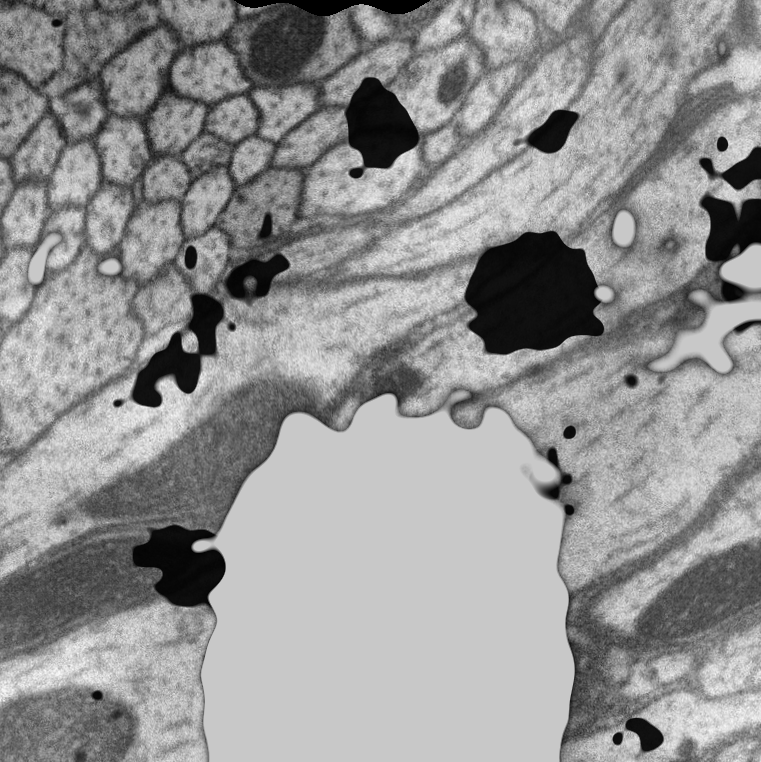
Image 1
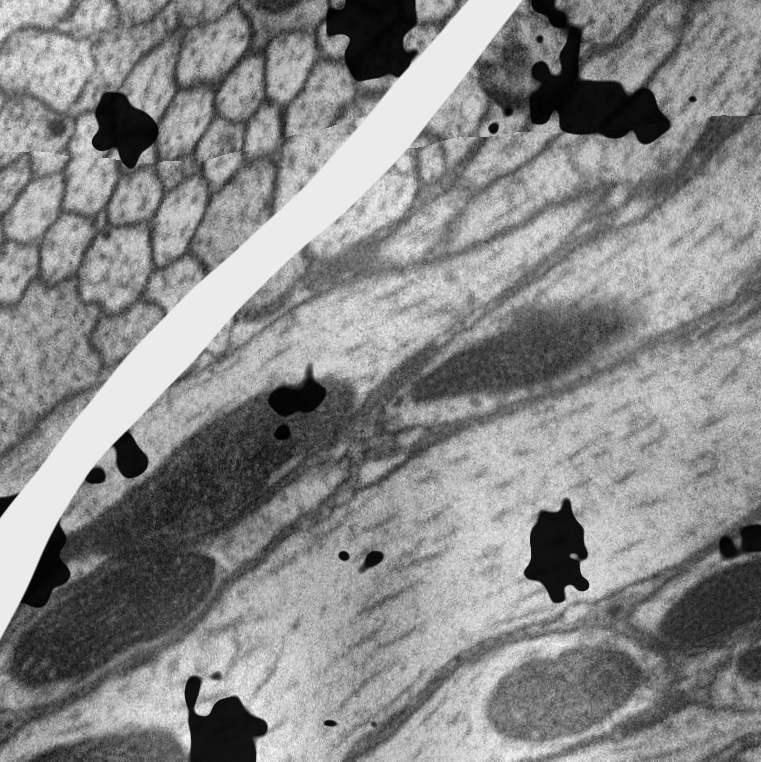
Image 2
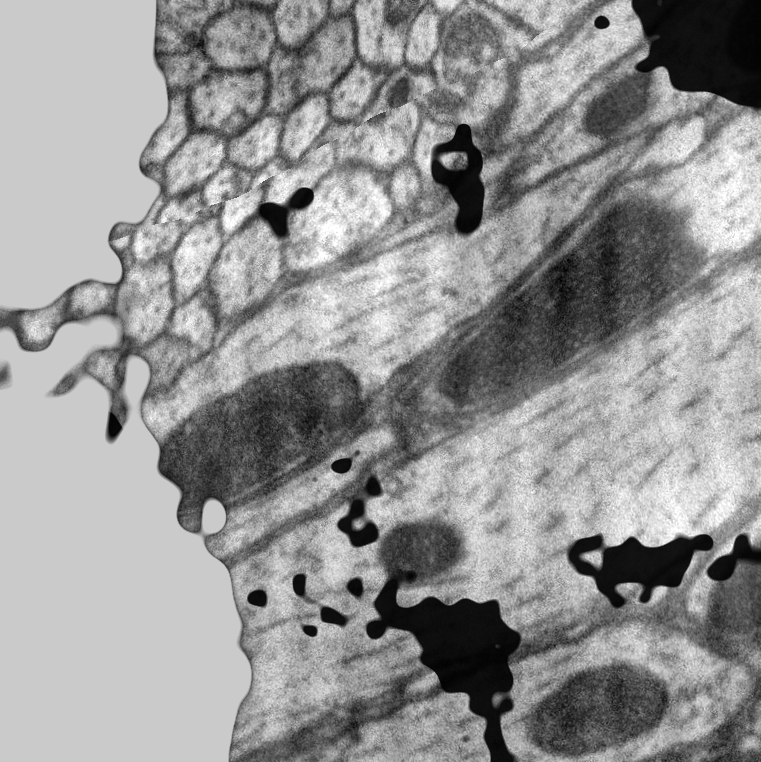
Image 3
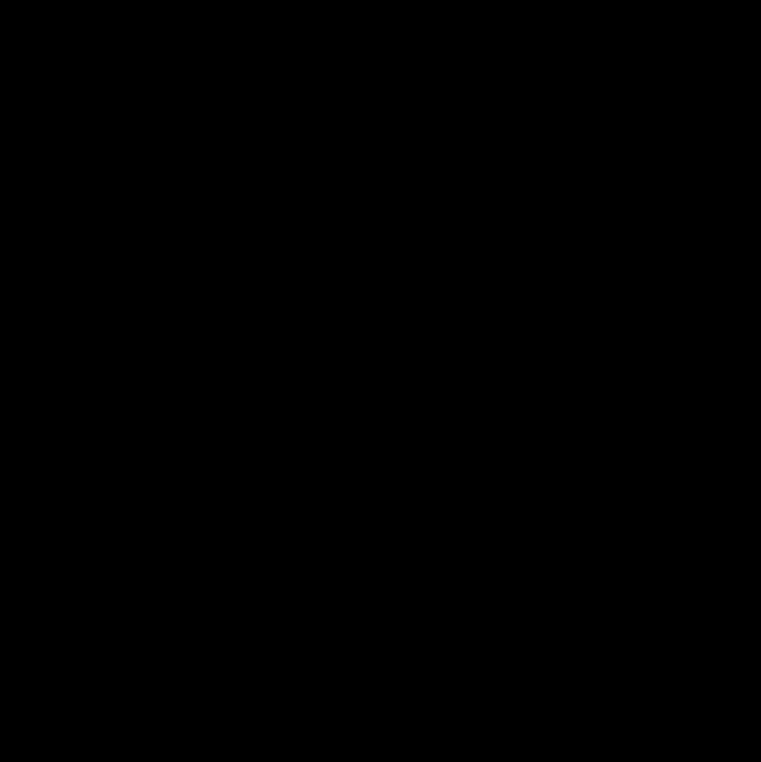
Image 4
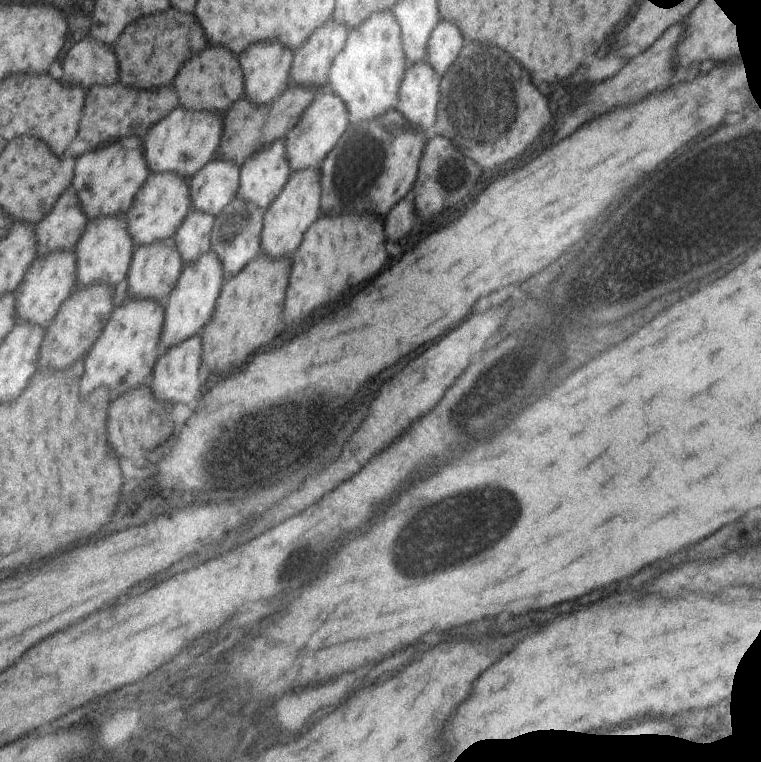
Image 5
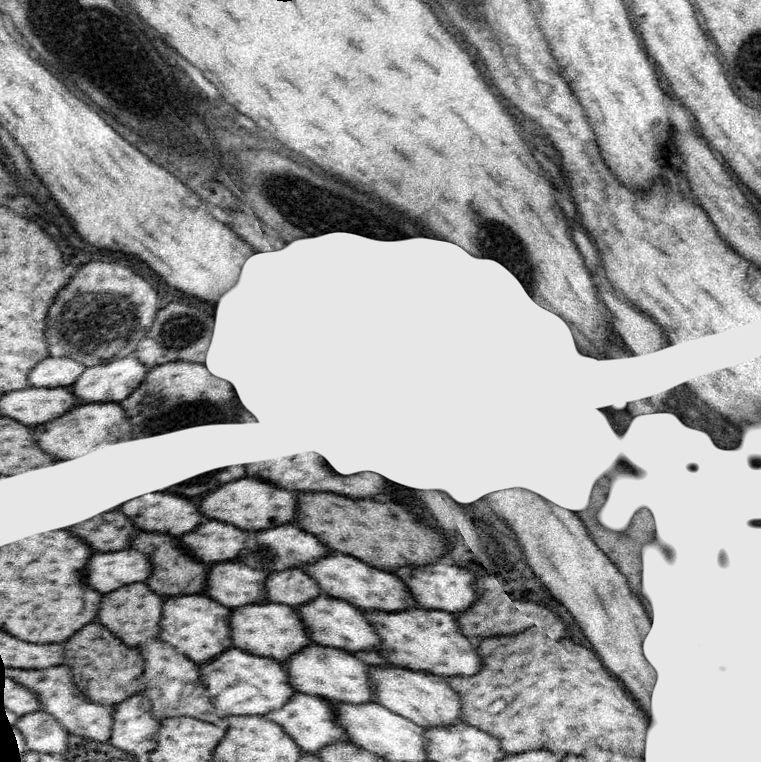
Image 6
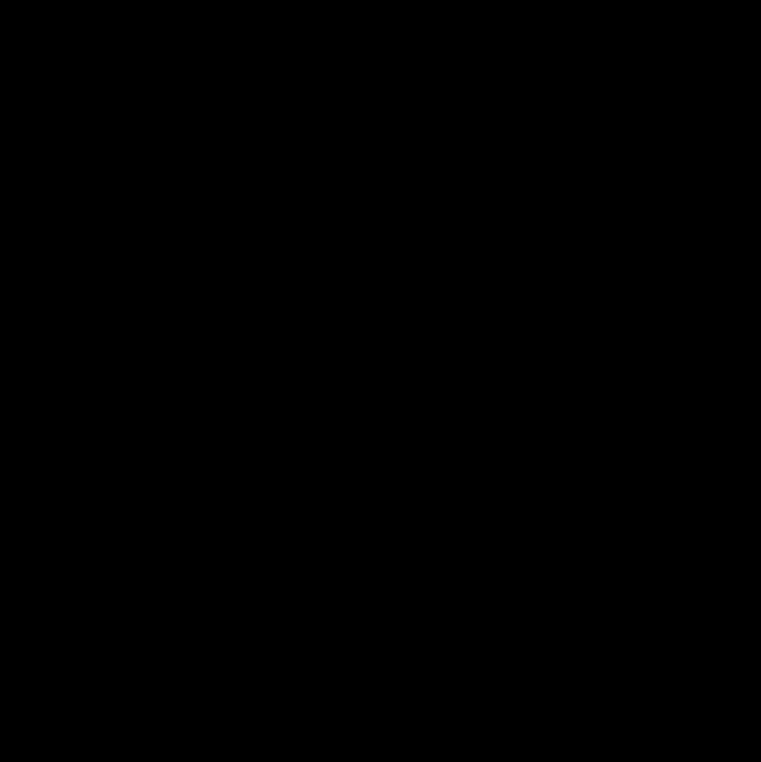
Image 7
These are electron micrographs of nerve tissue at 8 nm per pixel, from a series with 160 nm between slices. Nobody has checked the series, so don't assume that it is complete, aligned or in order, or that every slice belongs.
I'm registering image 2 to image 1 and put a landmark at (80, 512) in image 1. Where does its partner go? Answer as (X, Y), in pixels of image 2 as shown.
(90, 541)

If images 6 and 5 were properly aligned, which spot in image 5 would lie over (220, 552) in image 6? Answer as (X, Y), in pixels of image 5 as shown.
(244, 200)

